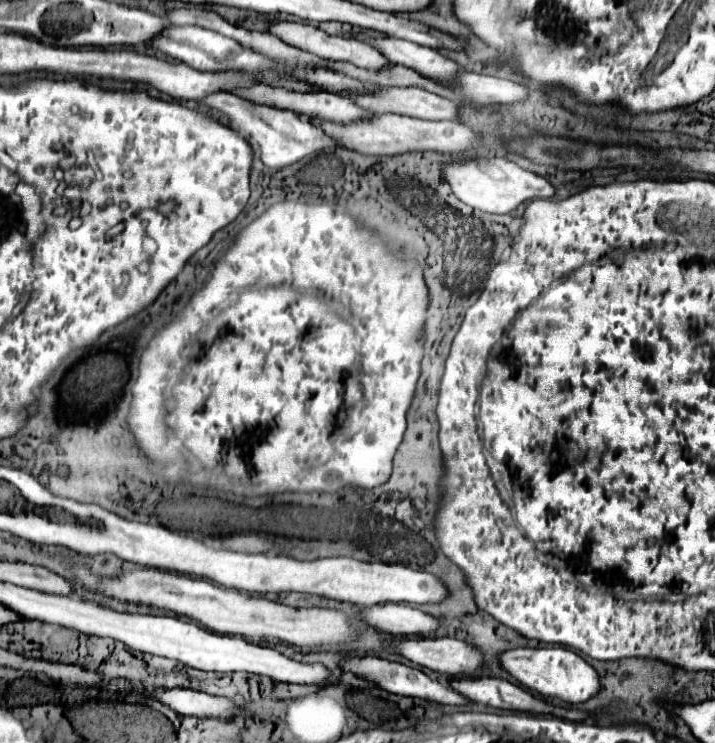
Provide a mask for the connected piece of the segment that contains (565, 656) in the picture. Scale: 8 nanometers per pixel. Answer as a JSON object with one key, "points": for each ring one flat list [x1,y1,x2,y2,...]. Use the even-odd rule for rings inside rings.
{"points":[[515,648,499,658,505,672,519,680,529,690,539,692,541,696,561,698,569,704,587,702,599,694,601,682,593,666,589,666,579,654,567,648]]}

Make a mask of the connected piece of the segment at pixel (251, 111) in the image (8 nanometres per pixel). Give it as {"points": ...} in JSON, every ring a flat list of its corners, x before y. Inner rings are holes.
{"points":[[229,92,209,94,199,104,205,106,207,110,211,110,211,112,219,112,219,114,227,116,229,122,249,138,251,146,259,148,261,162,271,170,291,166,291,164,295,164,295,162,299,162,299,160,303,160,307,156,315,156,315,154,323,152,325,148,339,146,337,140,333,140,331,136,321,132,321,128,315,126,313,122,303,120,293,110,279,110,279,108,271,108,271,106,253,104,253,102,241,100,239,96,229,94]]}

